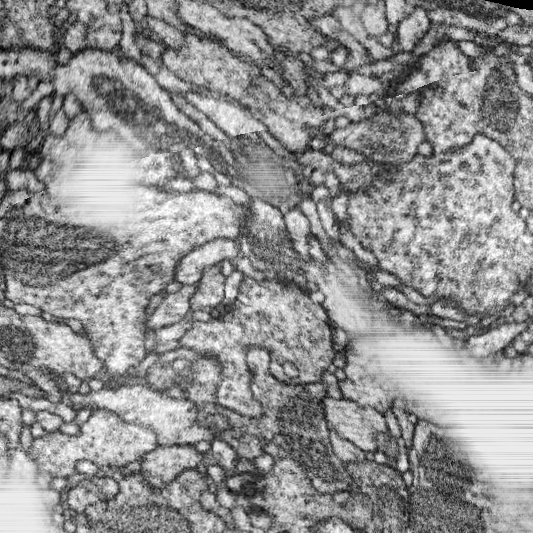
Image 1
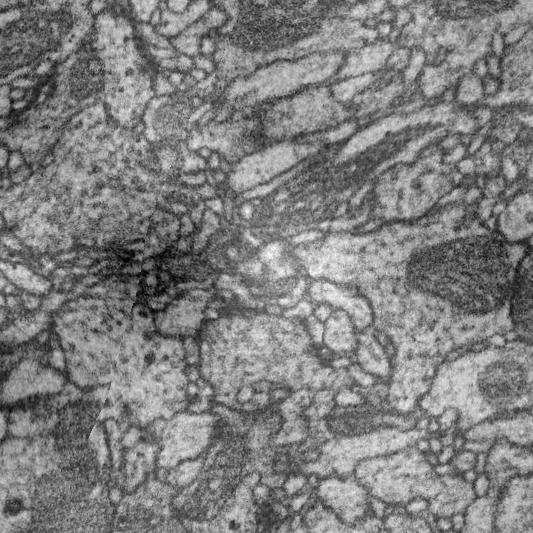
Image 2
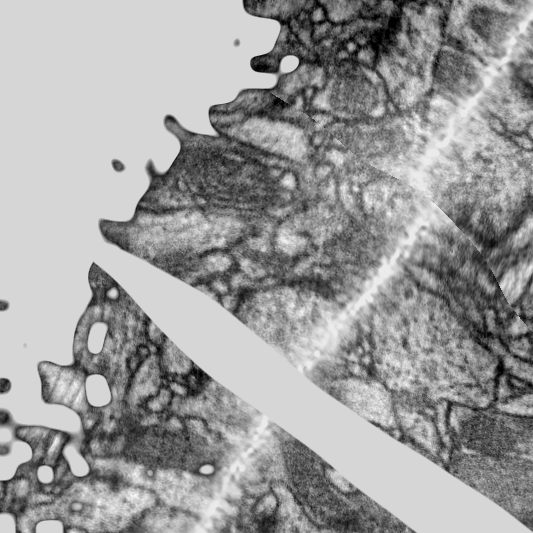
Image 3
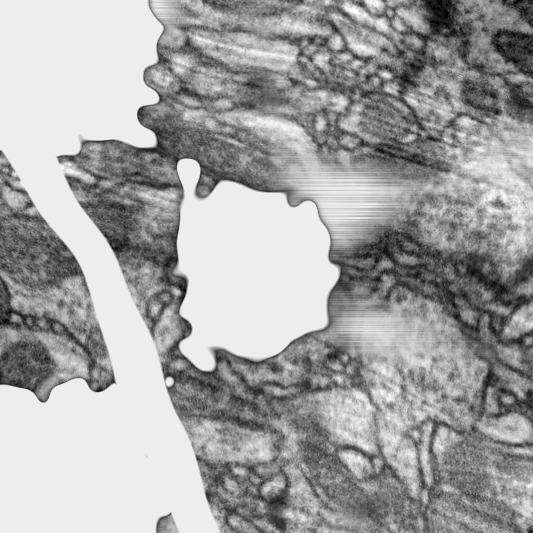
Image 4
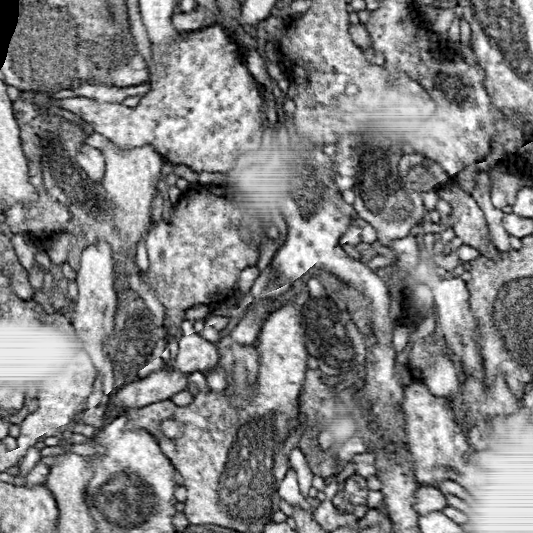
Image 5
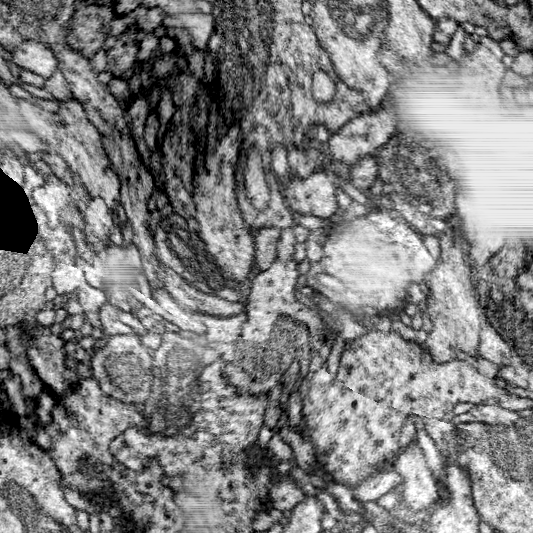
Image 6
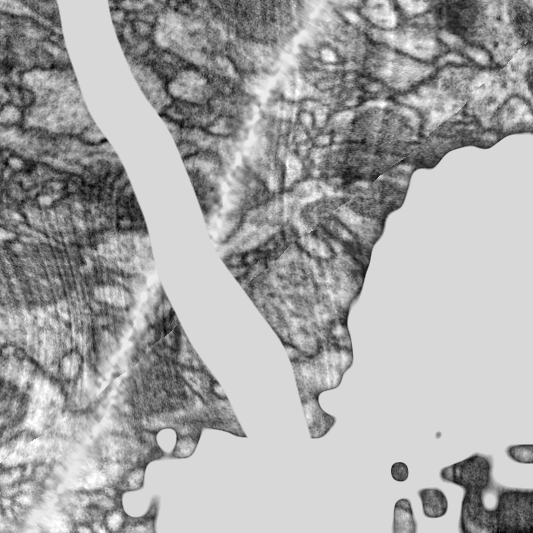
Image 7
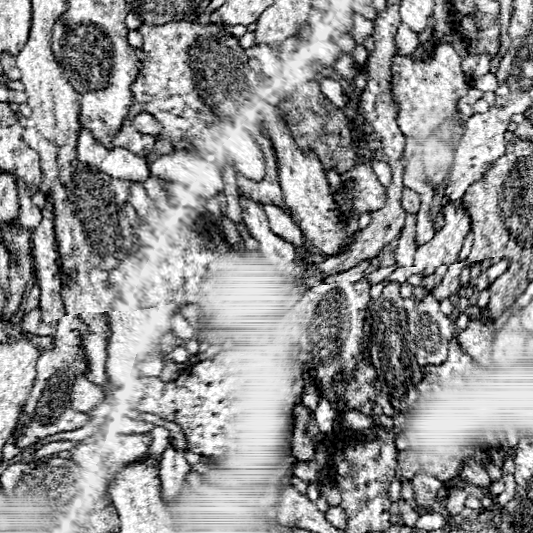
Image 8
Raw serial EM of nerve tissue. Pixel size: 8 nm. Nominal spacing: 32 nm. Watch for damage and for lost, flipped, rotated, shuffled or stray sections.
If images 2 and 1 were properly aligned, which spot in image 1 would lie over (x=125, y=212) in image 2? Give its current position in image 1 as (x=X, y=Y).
(x=414, y=245)

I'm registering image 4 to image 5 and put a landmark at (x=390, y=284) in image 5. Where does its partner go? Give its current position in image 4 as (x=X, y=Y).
(x=293, y=115)

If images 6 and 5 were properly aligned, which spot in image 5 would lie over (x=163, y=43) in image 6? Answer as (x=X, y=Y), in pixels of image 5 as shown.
(x=319, y=484)

